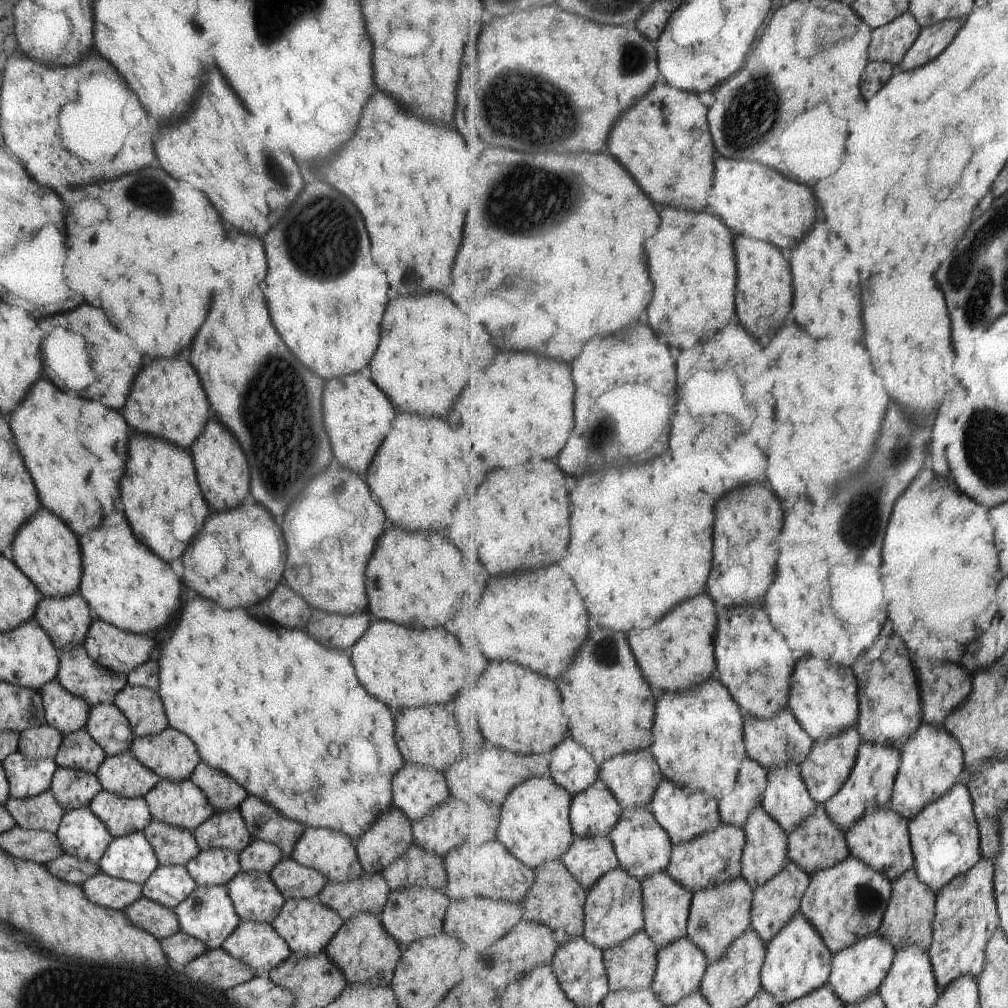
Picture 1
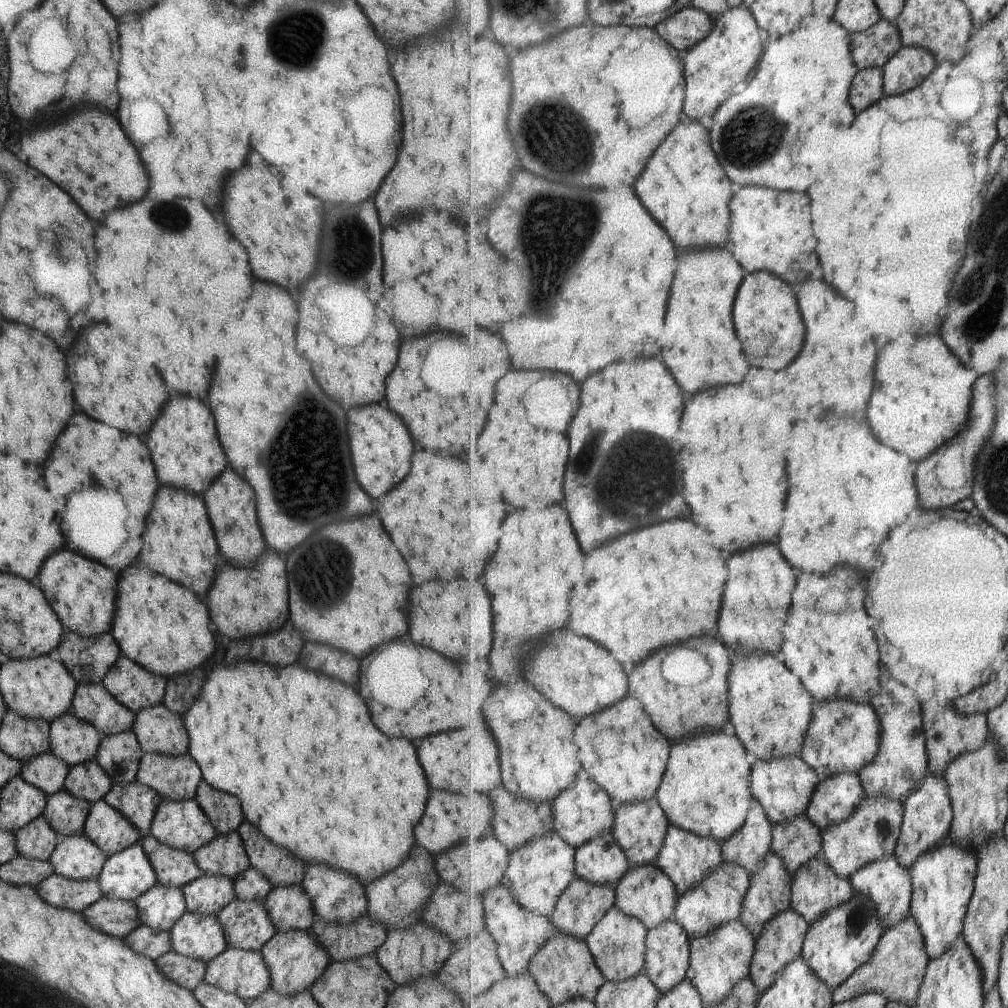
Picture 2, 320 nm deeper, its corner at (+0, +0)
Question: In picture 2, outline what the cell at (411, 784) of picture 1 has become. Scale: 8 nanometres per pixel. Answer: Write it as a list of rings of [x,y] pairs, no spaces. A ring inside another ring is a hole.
[[[441,790],[431,792],[425,804],[425,812],[421,820],[413,828],[413,838],[418,846],[427,850],[431,855],[439,854],[441,850],[461,842],[461,840],[479,840],[493,831],[493,804],[489,795],[458,794]]]

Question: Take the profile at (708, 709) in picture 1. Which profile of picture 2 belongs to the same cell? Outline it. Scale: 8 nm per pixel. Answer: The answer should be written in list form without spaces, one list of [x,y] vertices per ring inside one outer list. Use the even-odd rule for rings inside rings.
[[[732,730],[689,736],[672,743],[670,760],[663,781],[657,788],[656,798],[672,826],[724,842],[739,832],[749,818],[754,800],[751,786],[753,765],[744,743]]]

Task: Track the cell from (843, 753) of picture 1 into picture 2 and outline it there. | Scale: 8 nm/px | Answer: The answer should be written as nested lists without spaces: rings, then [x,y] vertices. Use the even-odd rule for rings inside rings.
[[[855,772],[822,778],[813,792],[806,814],[823,833],[849,820],[863,802],[864,794],[862,781]]]

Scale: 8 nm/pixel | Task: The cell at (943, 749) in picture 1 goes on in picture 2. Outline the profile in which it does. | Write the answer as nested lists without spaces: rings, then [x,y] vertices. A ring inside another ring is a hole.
[[[929,770],[923,784],[921,784],[921,788],[911,790],[911,794],[904,800],[904,810],[904,822],[896,854],[901,866],[911,869],[915,866],[919,856],[923,856],[931,848],[937,848],[947,836],[950,836],[954,811],[951,794],[949,794],[949,784],[944,776],[935,776]]]

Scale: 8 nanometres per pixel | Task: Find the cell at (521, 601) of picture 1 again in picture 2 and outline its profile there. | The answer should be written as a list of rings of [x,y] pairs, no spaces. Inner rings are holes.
[[[571,628],[561,630],[561,634],[555,632],[553,636],[542,641],[542,644],[532,651],[527,670],[529,670],[527,680],[537,690],[541,690],[541,694],[545,694],[555,706],[561,706],[571,716],[579,716],[579,720],[615,706],[617,702],[623,701],[630,691],[628,674],[621,663],[604,646],[590,638],[578,636]]]

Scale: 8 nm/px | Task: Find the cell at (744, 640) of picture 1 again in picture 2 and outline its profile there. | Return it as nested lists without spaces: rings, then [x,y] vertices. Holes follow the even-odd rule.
[[[751,654],[749,658],[741,657],[737,666],[737,658],[733,657],[732,674],[729,677],[730,691],[730,730],[741,739],[753,760],[771,762],[781,760],[785,756],[801,754],[805,737],[808,736],[812,724],[813,702],[807,690],[801,686],[799,678],[775,656],[771,654]]]

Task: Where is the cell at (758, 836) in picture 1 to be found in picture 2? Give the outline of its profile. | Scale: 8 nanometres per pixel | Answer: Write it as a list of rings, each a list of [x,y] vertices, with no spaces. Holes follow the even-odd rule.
[[[769,850],[769,854],[765,856],[765,866],[761,868],[761,872],[757,872],[751,878],[751,887],[743,900],[743,913],[740,917],[741,922],[745,922],[745,926],[749,926],[749,930],[753,930],[755,937],[759,937],[761,930],[769,920],[792,908],[792,878],[783,858],[779,858],[773,850]]]

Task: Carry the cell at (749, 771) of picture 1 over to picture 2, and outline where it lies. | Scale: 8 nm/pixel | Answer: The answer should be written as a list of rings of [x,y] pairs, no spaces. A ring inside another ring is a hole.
[[[753,800],[752,810],[749,810],[749,818],[745,822],[745,826],[739,830],[736,834],[733,834],[731,838],[723,842],[722,850],[724,855],[724,861],[743,866],[745,870],[749,870],[749,875],[752,878],[761,872],[761,868],[765,866],[765,856],[769,854],[769,850],[772,846],[772,823],[769,820],[769,816],[765,814],[763,806]]]

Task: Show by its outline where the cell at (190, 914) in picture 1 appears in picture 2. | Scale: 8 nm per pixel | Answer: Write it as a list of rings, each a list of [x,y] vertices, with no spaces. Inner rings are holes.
[[[185,910],[170,929],[171,951],[207,963],[225,951],[225,932],[215,914]]]

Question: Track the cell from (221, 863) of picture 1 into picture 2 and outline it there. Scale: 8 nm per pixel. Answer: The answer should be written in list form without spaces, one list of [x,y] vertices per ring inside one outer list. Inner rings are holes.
[[[201,872],[195,880],[181,886],[186,910],[199,914],[215,914],[233,898],[233,880],[217,874]]]

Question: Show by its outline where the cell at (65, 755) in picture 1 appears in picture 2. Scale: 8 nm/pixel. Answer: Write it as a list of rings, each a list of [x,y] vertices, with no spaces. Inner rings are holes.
[[[92,759],[69,767],[63,782],[63,789],[71,796],[93,804],[103,799],[111,788],[111,784],[112,781],[107,776],[107,772]]]

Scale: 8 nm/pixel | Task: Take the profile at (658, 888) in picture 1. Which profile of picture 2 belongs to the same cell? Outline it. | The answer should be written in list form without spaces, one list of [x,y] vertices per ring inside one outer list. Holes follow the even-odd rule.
[[[675,917],[669,918],[669,920],[661,922],[659,926],[648,930],[646,966],[644,970],[647,970],[647,974],[659,988],[662,995],[673,990],[683,980],[688,979],[687,974],[691,967],[691,939],[692,937]]]

